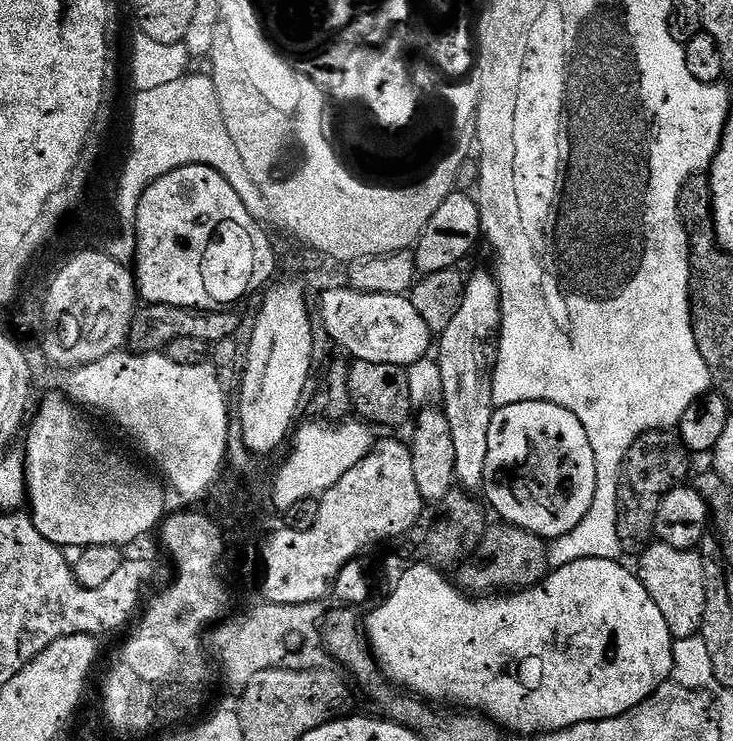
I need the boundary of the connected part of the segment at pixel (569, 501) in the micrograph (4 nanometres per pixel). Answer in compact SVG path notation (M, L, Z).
M539 400L493 411L482 496L503 523L554 541L586 518L595 489L594 446L570 410Z

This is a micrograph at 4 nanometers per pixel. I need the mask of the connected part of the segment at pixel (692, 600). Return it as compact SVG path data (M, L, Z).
M653 542L638 557L638 564L642 586L646 586L650 598L654 598L654 606L662 610L662 618L666 618L666 626L670 626L673 641L697 635L702 626L702 614L706 614L706 578L702 574L704 557L696 550L674 550L674 546Z

